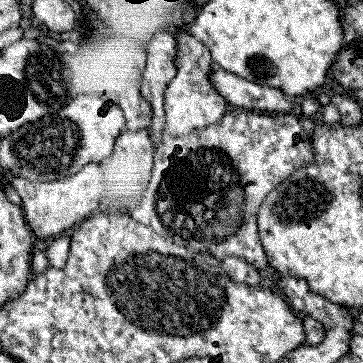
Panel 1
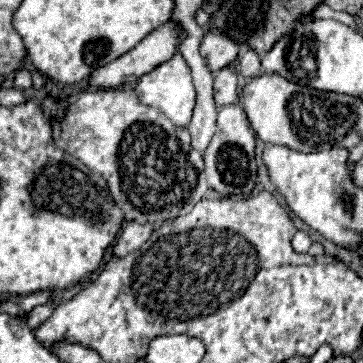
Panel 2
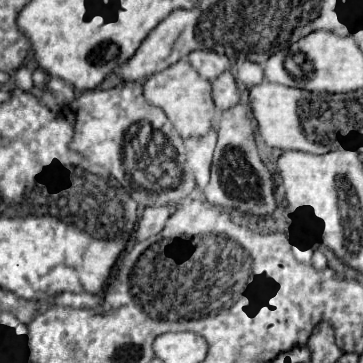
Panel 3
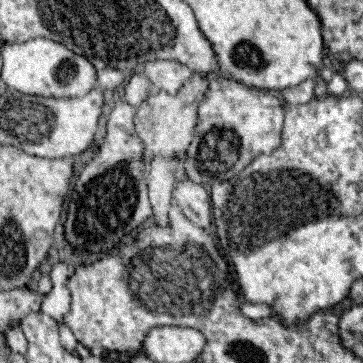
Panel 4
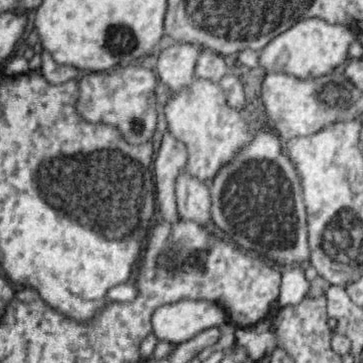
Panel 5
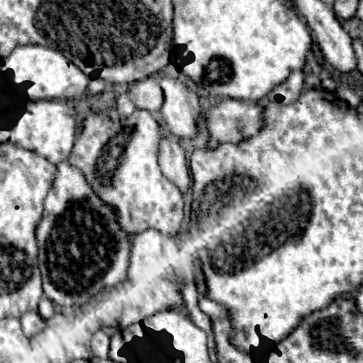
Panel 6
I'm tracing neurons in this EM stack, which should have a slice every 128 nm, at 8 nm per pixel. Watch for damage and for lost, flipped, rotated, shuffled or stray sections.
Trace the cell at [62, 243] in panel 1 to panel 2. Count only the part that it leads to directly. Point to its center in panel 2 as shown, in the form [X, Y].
[301, 241]

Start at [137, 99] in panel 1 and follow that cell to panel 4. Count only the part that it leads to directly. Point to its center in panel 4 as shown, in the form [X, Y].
[138, 89]

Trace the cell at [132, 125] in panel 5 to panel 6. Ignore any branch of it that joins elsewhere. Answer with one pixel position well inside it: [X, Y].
[230, 121]

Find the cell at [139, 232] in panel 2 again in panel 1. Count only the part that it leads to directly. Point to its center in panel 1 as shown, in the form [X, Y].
[246, 274]

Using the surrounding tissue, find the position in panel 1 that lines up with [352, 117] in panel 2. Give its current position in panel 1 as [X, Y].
[4, 148]

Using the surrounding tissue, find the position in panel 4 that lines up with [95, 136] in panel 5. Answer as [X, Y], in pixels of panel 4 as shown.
[259, 158]

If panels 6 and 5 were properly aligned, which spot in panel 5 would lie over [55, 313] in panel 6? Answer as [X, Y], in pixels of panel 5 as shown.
[294, 287]

